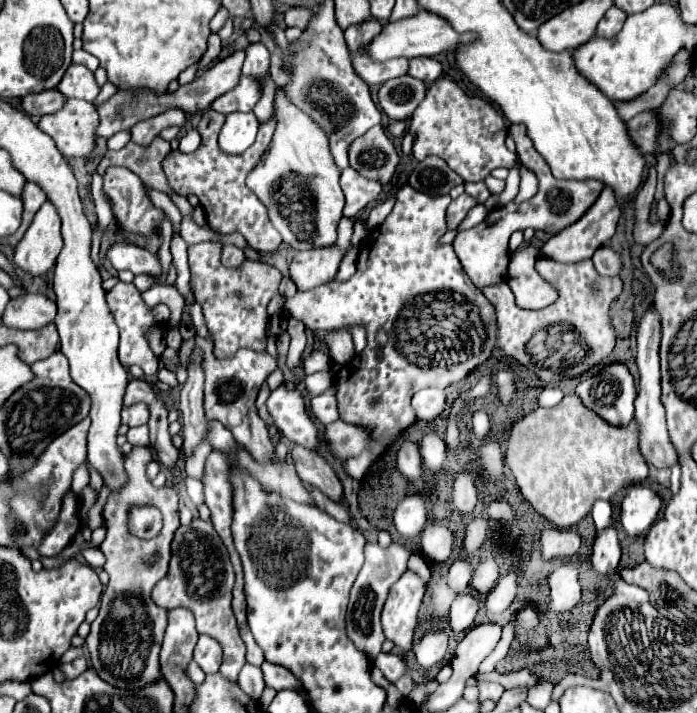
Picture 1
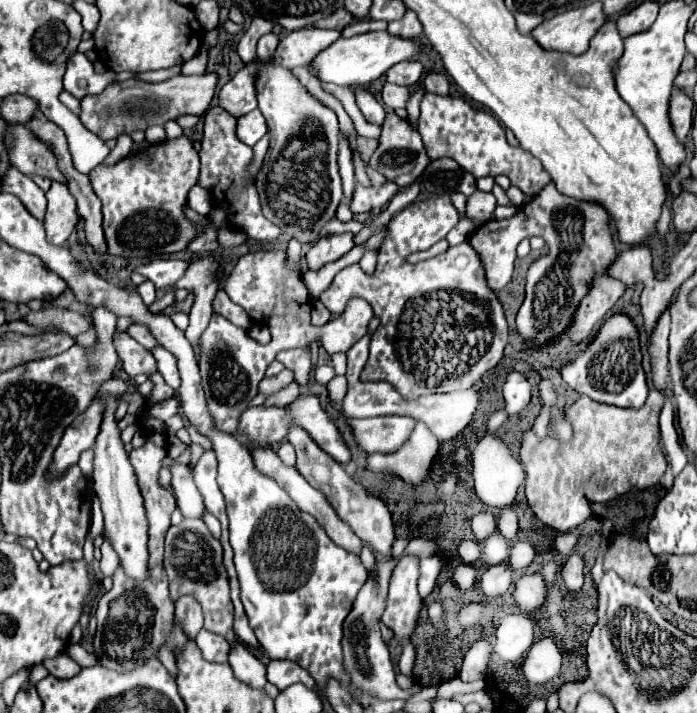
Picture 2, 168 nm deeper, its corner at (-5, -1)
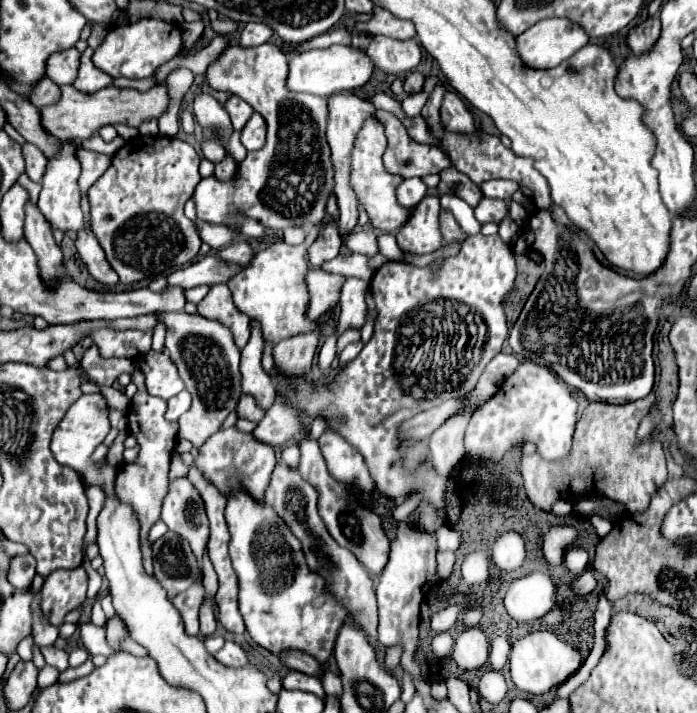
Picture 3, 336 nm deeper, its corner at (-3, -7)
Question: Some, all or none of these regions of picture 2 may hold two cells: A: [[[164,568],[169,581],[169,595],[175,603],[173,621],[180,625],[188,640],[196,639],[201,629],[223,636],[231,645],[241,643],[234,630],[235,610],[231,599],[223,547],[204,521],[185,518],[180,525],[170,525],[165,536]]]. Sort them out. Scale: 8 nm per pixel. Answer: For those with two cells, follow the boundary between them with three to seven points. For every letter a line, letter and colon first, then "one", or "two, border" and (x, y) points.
A: two, border (174, 602), (182, 595), (189, 594), (202, 610), (203, 628)

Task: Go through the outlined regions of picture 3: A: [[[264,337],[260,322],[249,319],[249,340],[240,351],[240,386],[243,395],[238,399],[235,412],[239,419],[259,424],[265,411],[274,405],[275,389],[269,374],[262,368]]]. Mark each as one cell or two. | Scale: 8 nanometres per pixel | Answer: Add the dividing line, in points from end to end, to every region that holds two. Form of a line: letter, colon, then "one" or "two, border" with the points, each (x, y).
A: two, border (243, 394), (247, 394), (259, 407), (265, 410)

